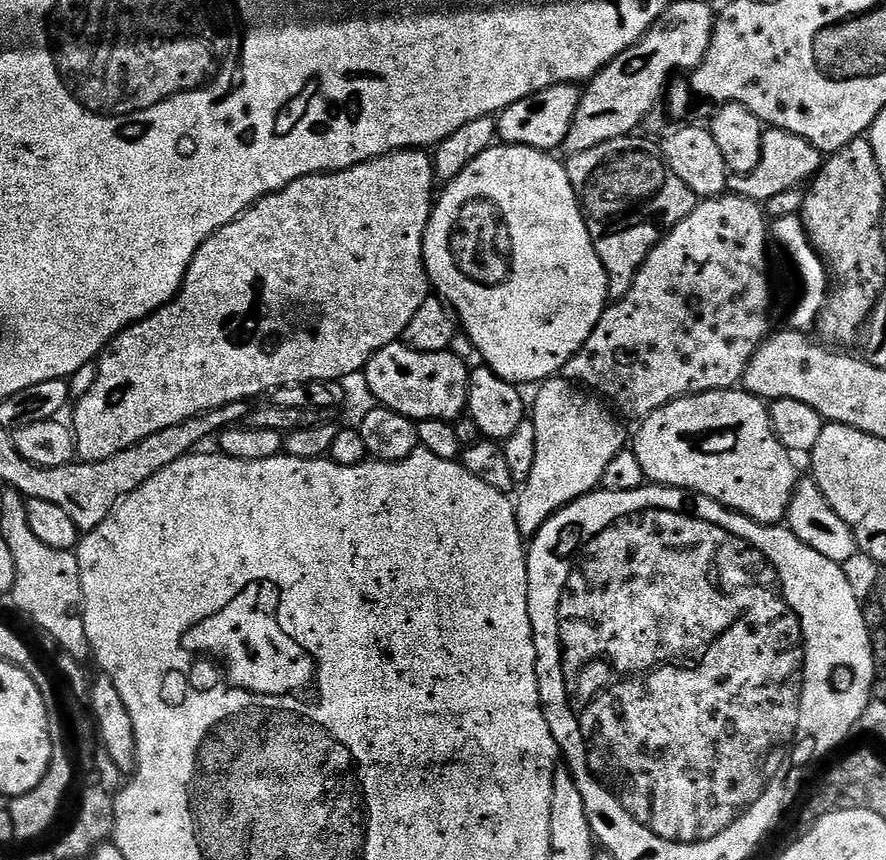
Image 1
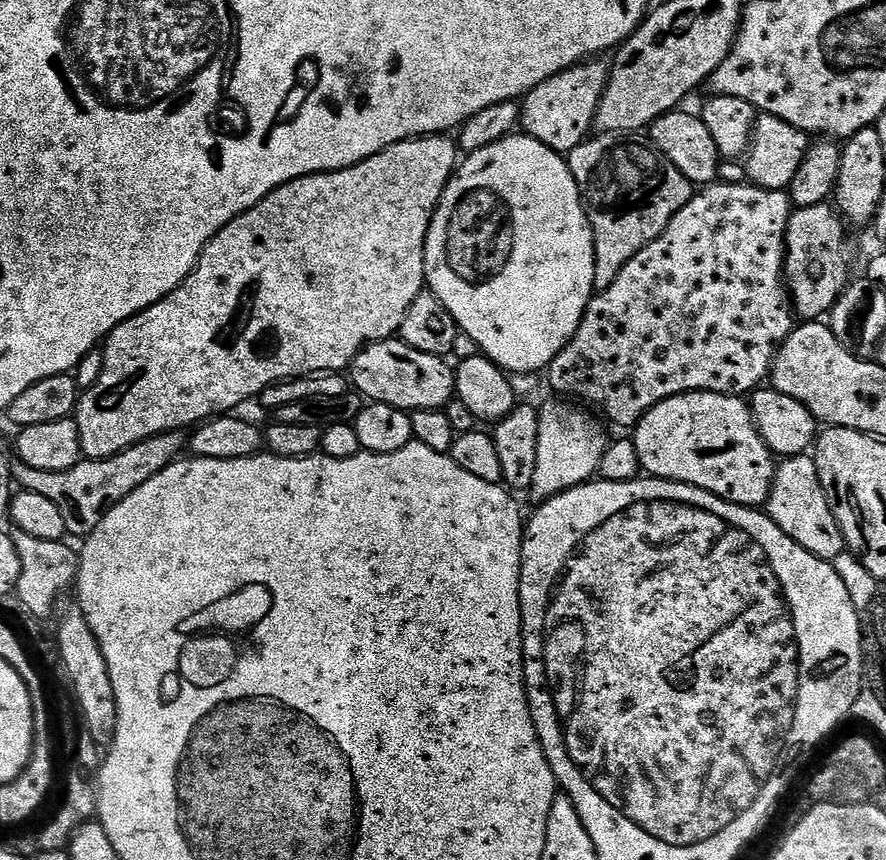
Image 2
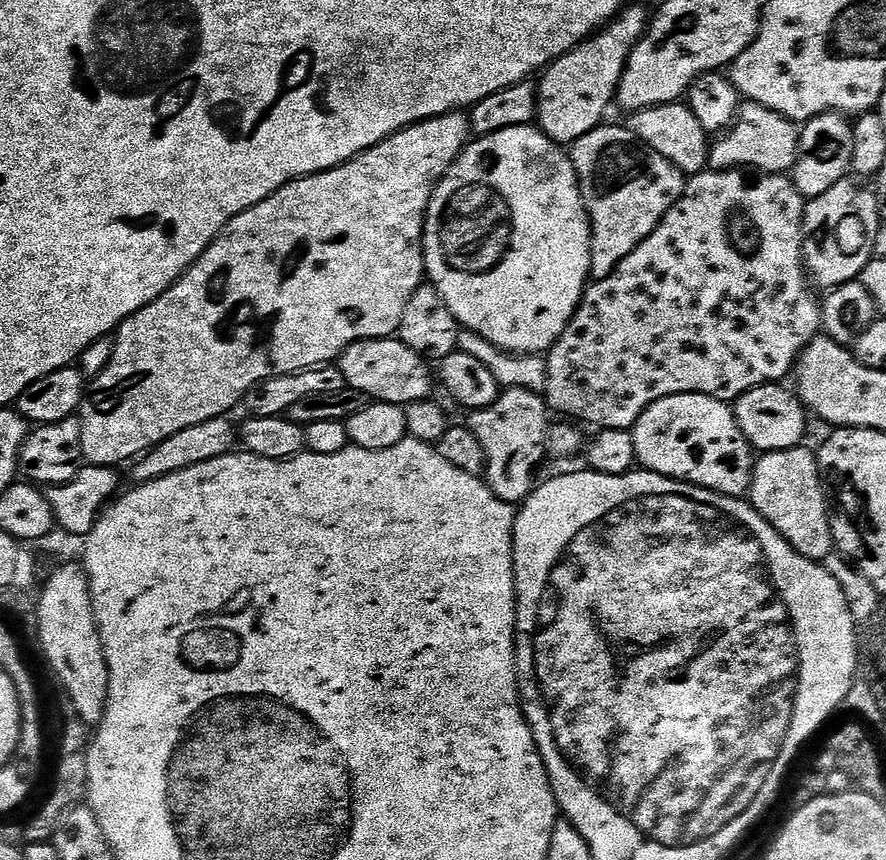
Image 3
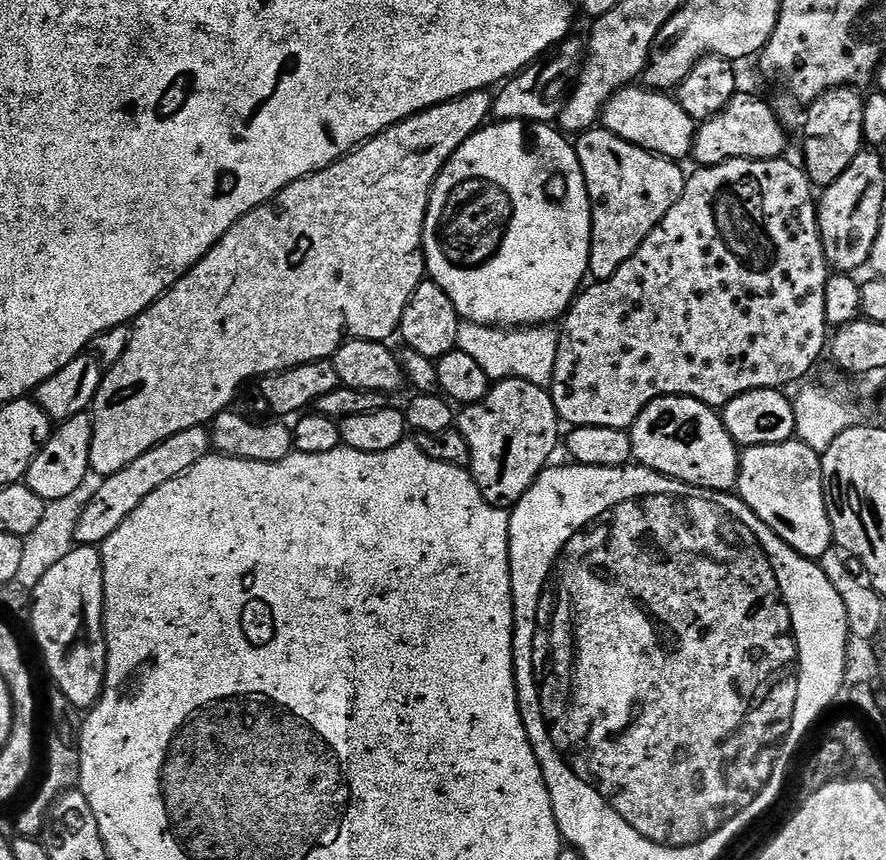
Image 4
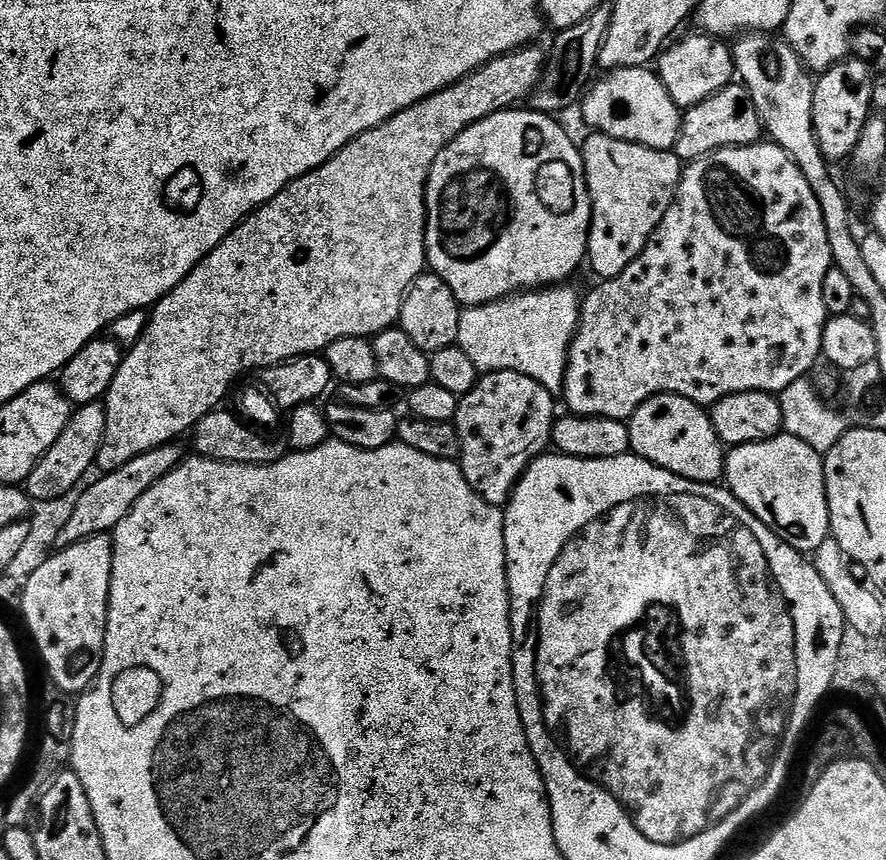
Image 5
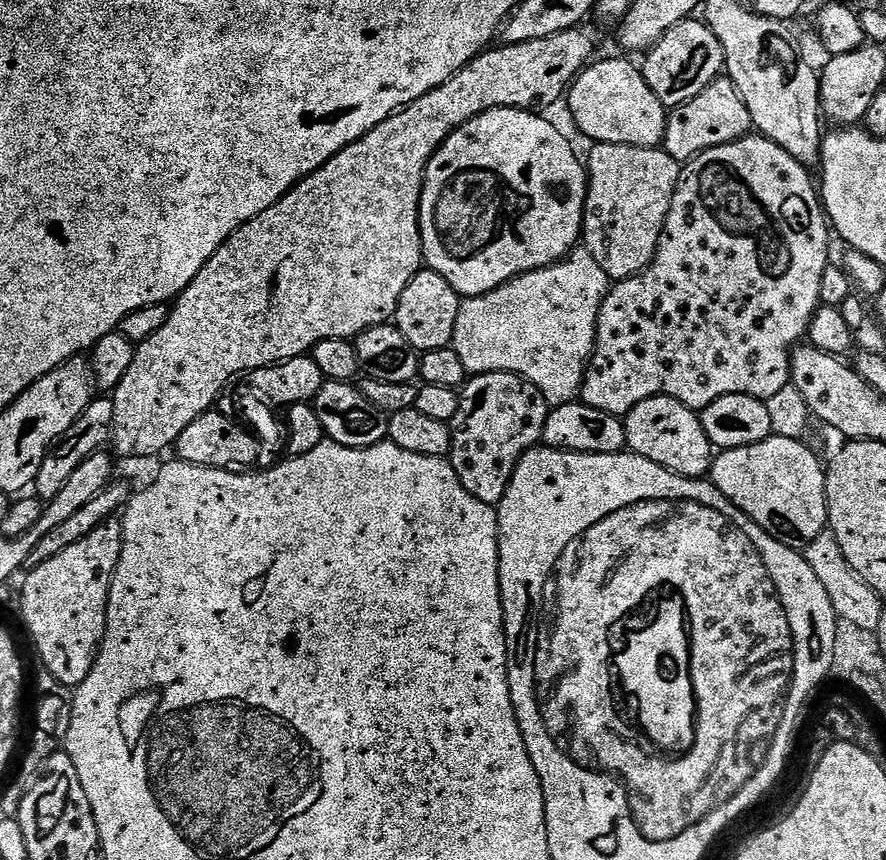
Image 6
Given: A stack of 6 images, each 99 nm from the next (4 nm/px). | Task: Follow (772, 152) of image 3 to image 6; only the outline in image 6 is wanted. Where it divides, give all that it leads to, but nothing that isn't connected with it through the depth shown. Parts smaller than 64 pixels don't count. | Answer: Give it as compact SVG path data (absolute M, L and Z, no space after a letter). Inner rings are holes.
M721 78L710 82L710 86L706 86L702 94L690 98L690 102L680 104L669 111L662 147L670 154L670 158L674 158L677 164L683 166L706 150L741 140L752 131L750 110L746 110L742 94L738 94L732 80Z

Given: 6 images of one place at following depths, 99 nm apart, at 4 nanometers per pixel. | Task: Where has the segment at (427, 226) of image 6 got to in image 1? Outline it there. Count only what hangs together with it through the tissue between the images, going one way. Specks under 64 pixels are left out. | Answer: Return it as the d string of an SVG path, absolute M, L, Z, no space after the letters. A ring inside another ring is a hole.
M497 143L495 146L486 149L458 178L454 178L450 183L443 185L438 199L432 209L432 217L428 220L428 229L424 235L424 269L428 271L428 279L435 295L439 296L453 313L458 317L459 327L466 335L472 339L474 347L480 351L483 363L494 374L498 374L506 382L517 386L524 384L539 385L545 380L563 373L566 362L582 350L586 338L594 334L594 326L602 318L605 308L610 303L608 294L608 275L598 258L598 254L592 245L588 222L584 219L584 210L580 206L580 197L577 196L574 186L568 177L567 167L563 163L556 161L555 155L547 152L539 152L537 148L527 148L517 144Z

